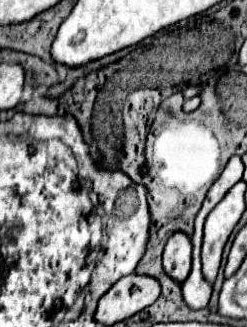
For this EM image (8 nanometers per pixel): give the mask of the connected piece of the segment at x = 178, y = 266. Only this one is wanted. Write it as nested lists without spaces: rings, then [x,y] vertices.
[[[173,233],[163,251],[163,267],[175,281],[185,281],[191,269],[191,237],[187,233]]]

